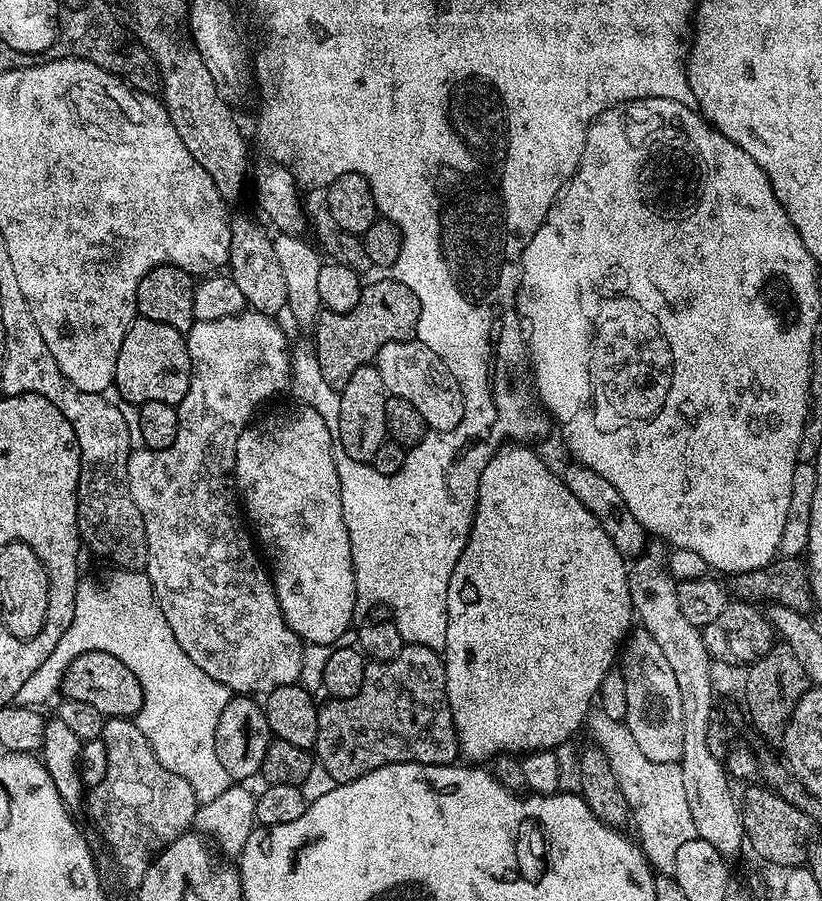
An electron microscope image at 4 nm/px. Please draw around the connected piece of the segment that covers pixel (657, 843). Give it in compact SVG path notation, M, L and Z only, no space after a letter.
M602 711L587 717L586 732L592 735L591 743L606 754L606 762L610 762L610 770L614 770L618 778L622 794L626 794L630 820L633 825L636 823L635 835L648 863L657 873L674 876L675 854L686 842L697 837L694 814L690 814L690 805L686 802L684 771L679 763L659 764L646 758L646 754L638 750L638 742L634 742L634 734L630 734L627 723L608 718Z

